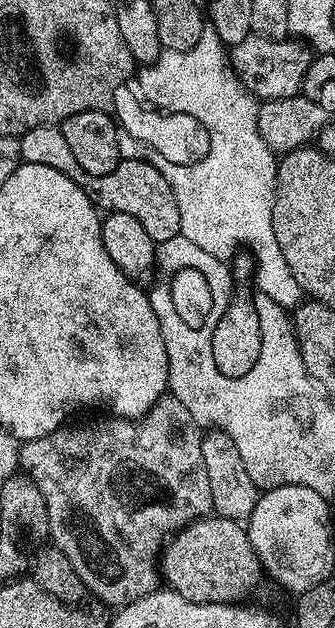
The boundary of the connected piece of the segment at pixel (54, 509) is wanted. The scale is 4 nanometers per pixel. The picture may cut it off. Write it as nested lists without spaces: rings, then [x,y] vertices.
[[[164,394],[143,416],[137,420],[123,420],[121,418],[109,418],[99,424],[86,424],[83,428],[70,428],[63,426],[44,438],[25,441],[18,452],[18,460],[22,463],[21,471],[29,476],[32,482],[44,496],[44,506],[48,506],[48,522],[50,523],[50,540],[53,547],[59,548],[72,562],[72,570],[82,582],[82,587],[87,593],[94,592],[98,600],[111,604],[111,609],[117,610],[144,598],[148,594],[159,591],[160,588],[160,553],[167,543],[168,538],[175,532],[188,527],[193,520],[201,520],[203,516],[214,512],[212,502],[212,486],[208,486],[208,470],[204,470],[204,458],[202,457],[202,438],[200,425],[194,419],[193,414],[181,404],[178,399],[169,394]]]

